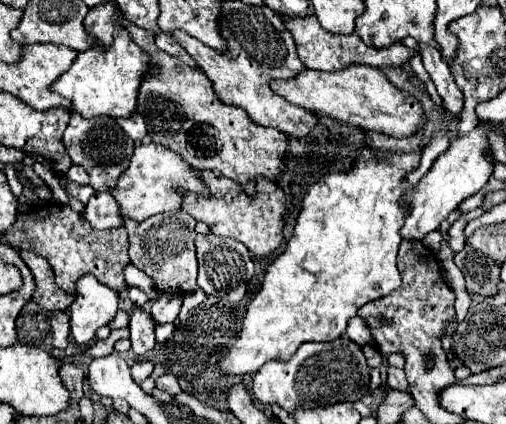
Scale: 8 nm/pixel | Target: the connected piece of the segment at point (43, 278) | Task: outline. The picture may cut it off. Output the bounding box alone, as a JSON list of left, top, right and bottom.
[19,250,75,312]

